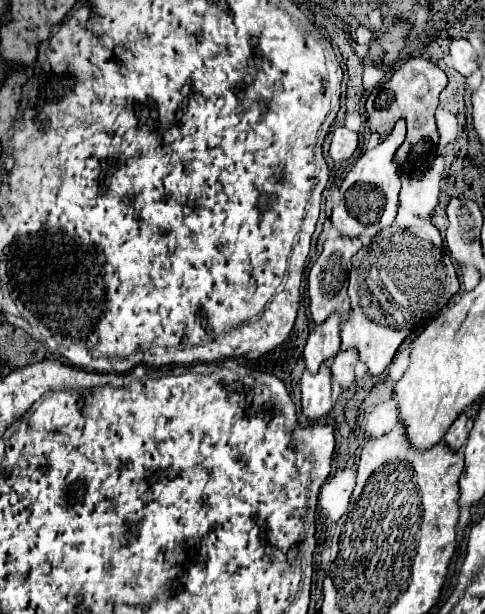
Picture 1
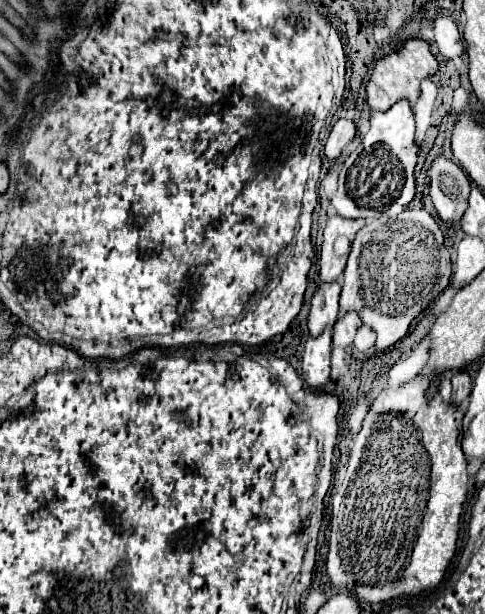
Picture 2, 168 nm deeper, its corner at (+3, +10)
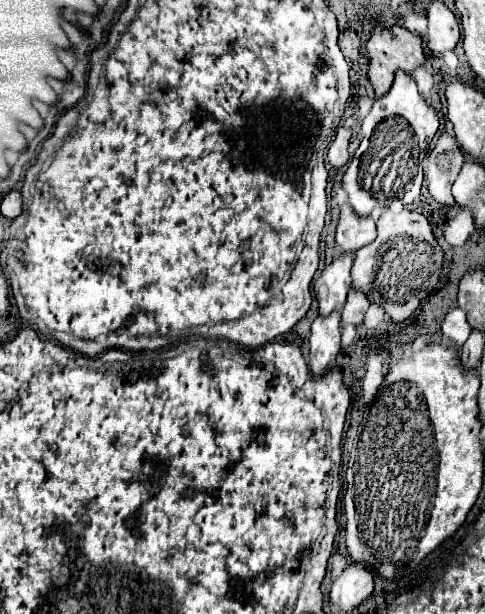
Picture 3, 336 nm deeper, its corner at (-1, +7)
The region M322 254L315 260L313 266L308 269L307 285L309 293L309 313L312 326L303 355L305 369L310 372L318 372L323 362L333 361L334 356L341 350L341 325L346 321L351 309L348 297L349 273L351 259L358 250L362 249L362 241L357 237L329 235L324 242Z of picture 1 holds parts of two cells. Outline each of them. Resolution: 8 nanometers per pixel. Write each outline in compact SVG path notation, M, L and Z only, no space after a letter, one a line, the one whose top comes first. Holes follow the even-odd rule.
M329 235L324 242L322 254L315 260L313 266L308 269L307 285L309 293L309 313L312 324L324 323L333 312L340 313L341 320L346 321L351 309L348 297L349 273L351 259L358 250L362 249L362 241L357 237Z
M333 312L321 324L312 324L303 355L305 369L318 372L323 362L333 361L334 356L341 350L341 320L340 313Z

